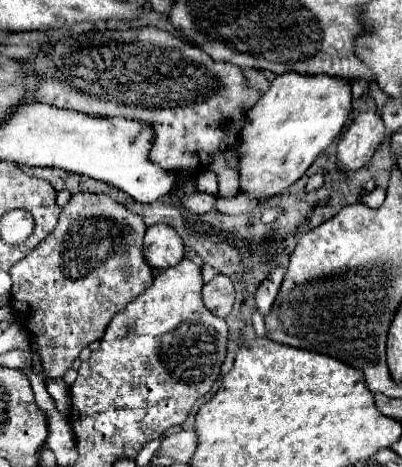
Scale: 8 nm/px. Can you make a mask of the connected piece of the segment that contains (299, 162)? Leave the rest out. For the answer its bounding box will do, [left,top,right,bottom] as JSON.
[235,72,351,198]

